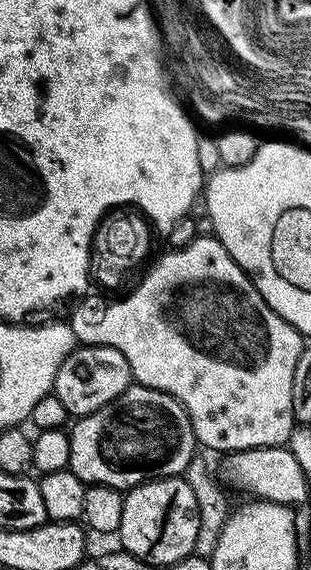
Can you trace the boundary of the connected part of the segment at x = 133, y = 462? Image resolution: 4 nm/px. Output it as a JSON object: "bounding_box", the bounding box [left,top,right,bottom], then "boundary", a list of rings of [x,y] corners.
{"bounding_box":[68,387,198,491],"boundary":[[[133,387],[118,397],[111,405],[104,405],[99,411],[87,413],[76,418],[77,421],[73,425],[73,429],[68,430],[69,446],[71,447],[71,455],[69,456],[69,469],[80,481],[84,481],[86,486],[90,485],[106,485],[107,487],[115,487],[122,491],[134,489],[136,485],[141,485],[144,481],[152,481],[158,477],[175,477],[184,474],[191,457],[198,449],[197,436],[191,427],[191,419],[187,415],[185,408],[173,398],[170,393],[158,393],[155,389],[146,389],[144,387]]]}

